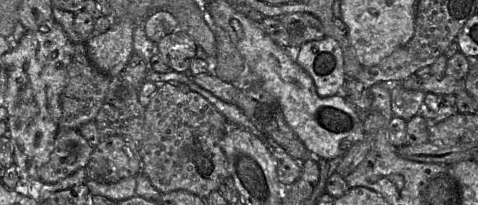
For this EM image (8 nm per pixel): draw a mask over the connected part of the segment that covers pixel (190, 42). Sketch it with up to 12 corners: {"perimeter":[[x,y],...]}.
{"perimeter":[[177,30],[157,43],[172,71],[189,73],[196,42]]}

